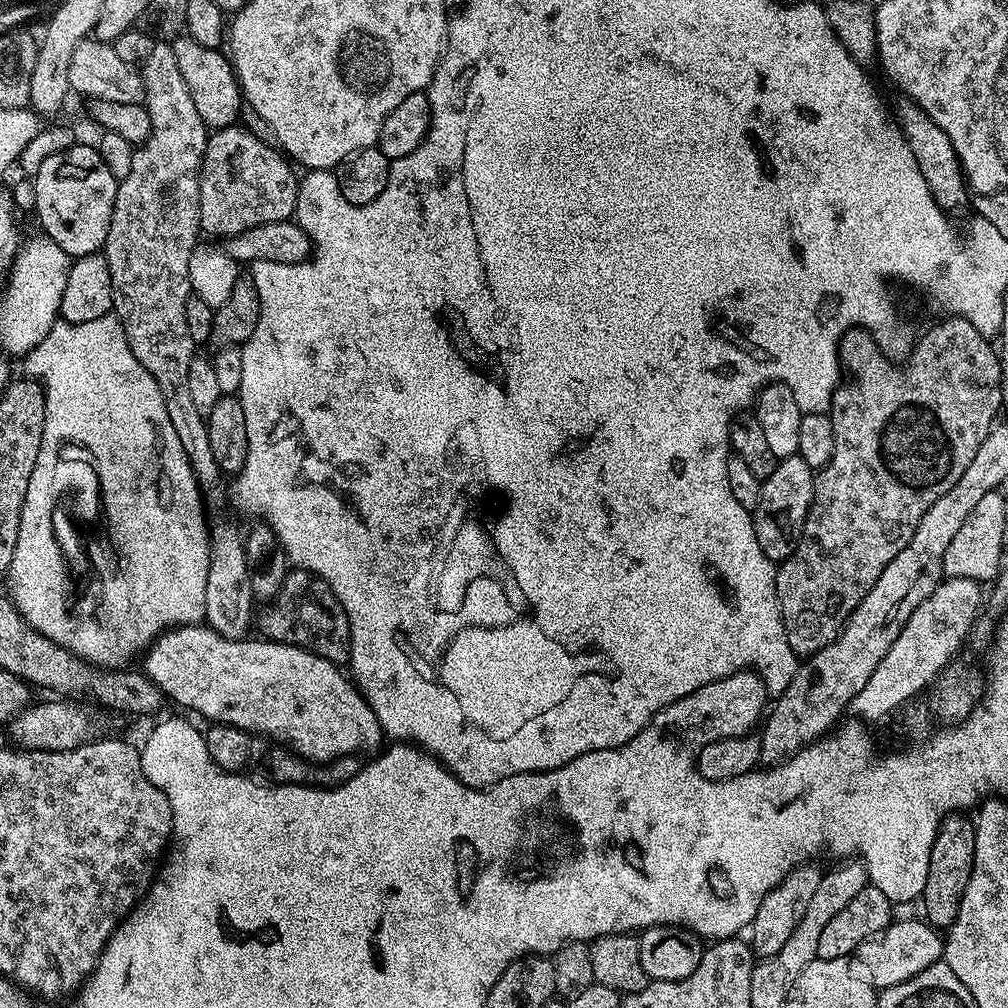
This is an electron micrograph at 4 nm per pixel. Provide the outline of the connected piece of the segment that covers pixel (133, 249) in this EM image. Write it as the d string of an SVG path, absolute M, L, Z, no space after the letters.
M156 42L153 43L152 49L150 50L150 58L146 58L142 65L142 75L144 78L144 104L147 107L150 116L150 126L152 129L150 130L149 137L143 142L143 144L139 145L133 151L133 158L134 162L130 165L130 174L126 174L126 178L122 181L119 181L116 185L116 197L114 198L114 214L110 218L110 234L106 238L106 242L104 243L102 249L102 255L104 256L106 262L109 263L109 272L110 272L110 286L113 287L113 306L112 312L115 313L117 319L120 320L121 326L124 327L125 336L128 339L130 350L133 351L133 354L136 358L138 358L138 362L142 364L153 375L154 381L158 384L158 389L161 390L162 398L165 399L165 406L166 406L166 413L169 415L170 422L173 423L174 431L178 434L178 439L182 442L182 448L185 450L185 454L188 455L189 461L192 464L193 472L196 475L197 482L200 484L200 493L203 496L204 507L207 509L209 513L212 512L220 512L224 508L224 500L226 504L226 484L224 488L224 480L225 477L222 475L220 467L218 466L218 462L214 462L214 453L210 451L210 434L208 433L208 426L205 420L205 417L200 413L198 410L198 406L194 406L194 402L192 401L192 397L190 395L190 362L192 361L193 356L197 355L198 352L198 345L193 342L190 338L190 329L186 327L186 302L188 301L189 296L192 295L192 287L190 286L190 254L195 250L198 237L201 235L200 231L200 167L202 166L202 158L204 157L204 151L206 150L206 146L208 145L208 138L210 135L210 130L207 128L206 125L202 122L201 116L198 114L198 110L194 107L194 102L190 98L190 90L186 86L186 81L183 80L182 74L178 71L178 61L174 58L174 50L172 49L171 43L168 42Z

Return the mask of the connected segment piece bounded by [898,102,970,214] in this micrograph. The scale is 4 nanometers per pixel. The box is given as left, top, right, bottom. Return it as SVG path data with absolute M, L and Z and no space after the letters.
M904 102L900 108L899 131L906 138L926 184L930 186L930 194L934 202L949 214L955 214L959 208L968 208L970 204L970 189L964 179L964 170L960 167L960 160L956 157L954 146L950 138L938 127L927 114L911 102Z

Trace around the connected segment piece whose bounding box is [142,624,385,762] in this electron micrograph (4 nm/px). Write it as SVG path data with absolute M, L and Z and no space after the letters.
M185 624L178 628L170 628L157 636L151 644L148 645L143 653L144 667L142 672L153 681L164 693L169 701L174 700L184 708L189 708L192 712L197 712L200 716L205 716L208 722L218 724L232 724L235 728L242 728L249 734L259 734L277 745L291 748L298 756L303 756L306 760L315 760L323 762L334 760L338 756L351 756L353 754L364 754L367 748L381 747L380 740L385 739L384 729L380 727L378 718L374 710L368 705L363 692L356 687L355 683L347 675L344 676L339 667L331 664L326 658L322 658L316 652L311 652L308 648L301 648L299 644L279 644L277 640L266 640L263 638L241 638L239 640L227 640L225 636L220 636L216 631L207 626L197 626L195 624Z

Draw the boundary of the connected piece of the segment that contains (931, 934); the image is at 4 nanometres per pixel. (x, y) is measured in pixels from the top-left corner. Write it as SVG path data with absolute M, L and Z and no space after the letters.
M923 919L893 922L866 942L862 942L858 949L858 957L860 956L861 962L864 963L863 971L872 987L883 990L890 986L898 986L914 978L914 974L922 974L922 970L941 963L944 958L944 942L945 937Z

